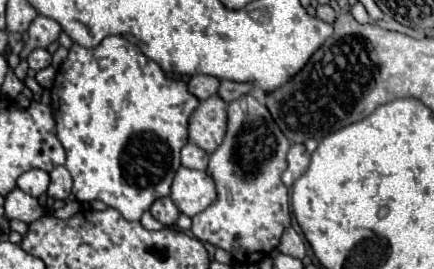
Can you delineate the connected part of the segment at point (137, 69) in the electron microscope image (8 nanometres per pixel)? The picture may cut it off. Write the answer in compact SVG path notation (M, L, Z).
M112 35L112 37L106 37L98 47L94 49L86 49L86 47L80 47L80 45L72 45L66 61L60 65L58 69L58 75L54 79L54 87L52 87L52 103L50 103L50 109L54 113L54 119L56 119L56 129L58 129L58 139L66 151L66 169L70 171L72 179L74 179L74 187L72 187L72 193L76 195L78 201L82 203L88 203L88 201L104 201L108 207L114 207L118 209L128 221L138 221L142 217L144 211L150 209L150 205L160 199L160 197L166 197L170 195L170 185L172 185L172 179L180 167L180 149L188 143L188 117L190 113L198 107L198 99L194 99L194 95L188 93L186 89L186 83L184 81L174 81L174 79L168 79L164 75L164 71L160 69L158 63L154 63L152 59L148 59L136 45L132 45L130 41L126 41L124 37L120 35Z

